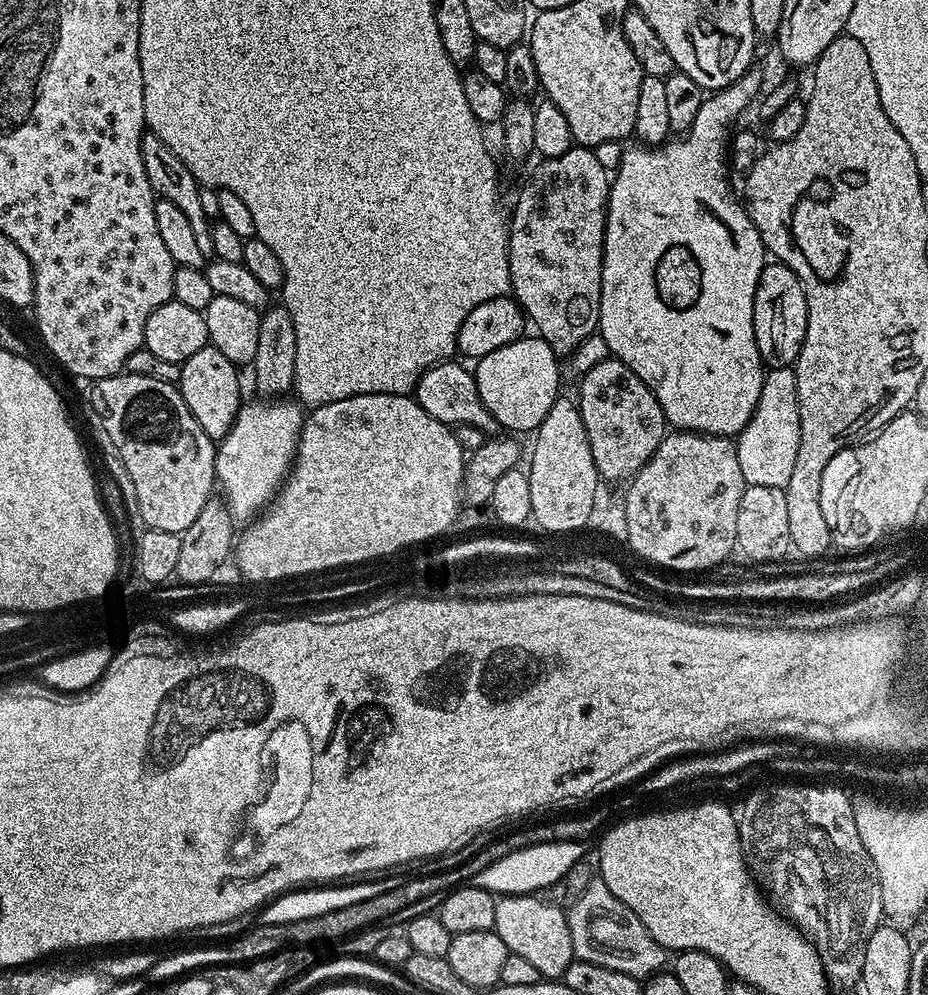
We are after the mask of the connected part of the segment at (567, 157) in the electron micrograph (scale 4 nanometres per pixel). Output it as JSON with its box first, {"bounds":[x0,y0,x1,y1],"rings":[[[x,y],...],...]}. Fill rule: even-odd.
{"bounds":[508,145,611,358],"rings":[[[573,145],[562,156],[541,159],[528,178],[525,180],[519,194],[514,212],[510,214],[509,233],[508,233],[508,261],[510,262],[510,276],[512,282],[513,297],[525,317],[532,323],[534,322],[535,331],[541,339],[544,339],[557,357],[566,358],[577,351],[589,336],[593,335],[599,327],[600,306],[601,306],[601,282],[602,282],[602,262],[604,261],[604,242],[605,242],[605,216],[608,213],[609,190],[611,188],[611,177],[606,172],[605,166],[593,149],[585,148],[584,145]]]}

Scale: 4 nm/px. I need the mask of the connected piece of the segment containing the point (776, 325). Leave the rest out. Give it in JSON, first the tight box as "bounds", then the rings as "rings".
{"bounds":[754,262,807,368],"rings":[[[779,262],[765,263],[754,294],[754,338],[760,351],[760,359],[768,368],[795,365],[807,325],[806,294],[796,272]]]}

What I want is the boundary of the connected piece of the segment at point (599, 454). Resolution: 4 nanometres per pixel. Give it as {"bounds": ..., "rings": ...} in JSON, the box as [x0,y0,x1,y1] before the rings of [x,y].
{"bounds":[578,359,666,482],"rings":[[[618,359],[598,362],[589,372],[579,377],[578,403],[582,414],[582,426],[586,426],[586,438],[590,442],[590,454],[594,454],[594,466],[601,481],[627,482],[637,476],[642,466],[658,450],[666,435],[666,421],[658,398]]]}

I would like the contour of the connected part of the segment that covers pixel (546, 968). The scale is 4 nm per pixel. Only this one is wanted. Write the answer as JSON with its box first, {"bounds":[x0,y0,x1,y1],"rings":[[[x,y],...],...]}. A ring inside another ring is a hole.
{"bounds":[494,894,573,978],"rings":[[[536,894],[501,895],[494,910],[494,930],[502,942],[506,942],[509,953],[518,958],[526,958],[538,970],[541,978],[560,978],[573,962],[570,926],[565,909],[549,904],[547,899]]]}

